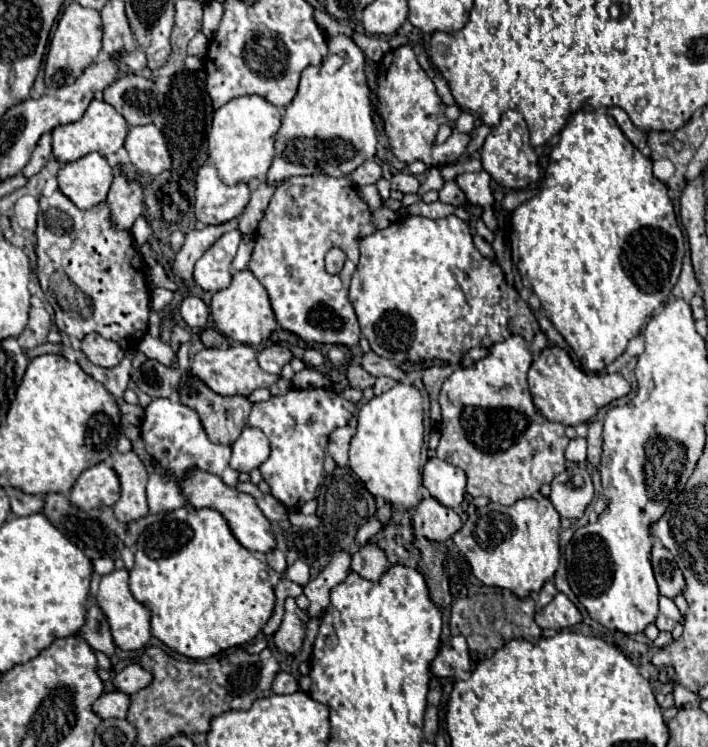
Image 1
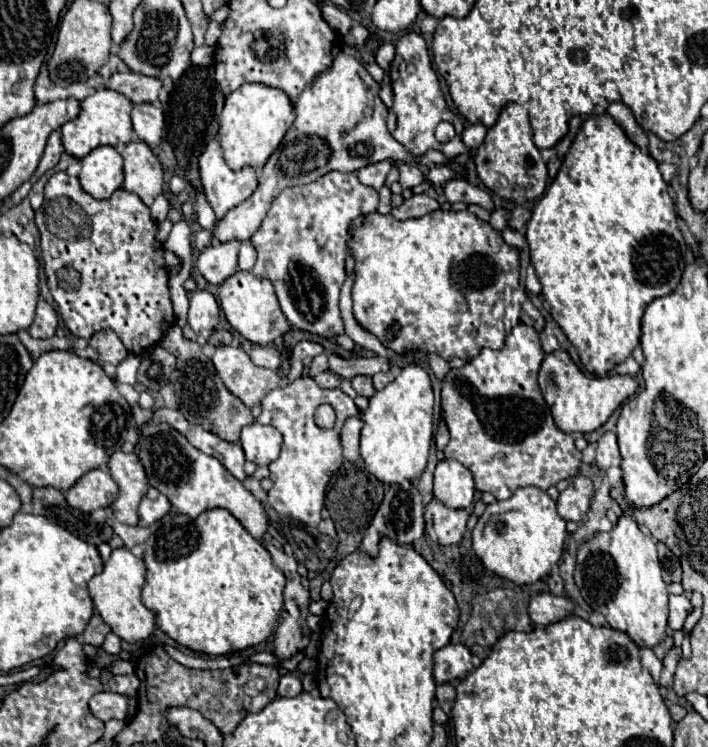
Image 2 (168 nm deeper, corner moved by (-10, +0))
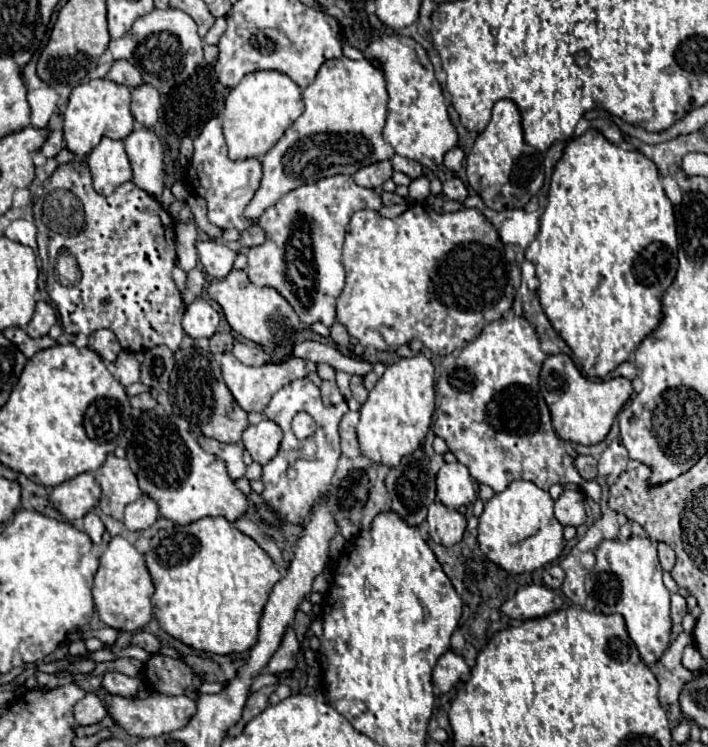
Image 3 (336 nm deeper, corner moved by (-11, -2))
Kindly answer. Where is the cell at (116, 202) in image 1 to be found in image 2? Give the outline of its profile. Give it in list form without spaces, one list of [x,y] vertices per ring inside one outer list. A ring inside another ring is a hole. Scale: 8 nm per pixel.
[[[132,140],[124,148],[120,148],[124,158],[124,188],[128,192],[136,192],[146,206],[154,202],[158,194],[162,194],[164,186],[164,170],[158,156],[152,148],[142,140]]]

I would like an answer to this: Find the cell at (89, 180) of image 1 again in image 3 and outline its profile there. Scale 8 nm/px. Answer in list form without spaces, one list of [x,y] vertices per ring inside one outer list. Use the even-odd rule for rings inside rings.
[[[103,138],[89,154],[87,164],[93,176],[93,188],[103,196],[113,194],[117,186],[131,180],[131,164],[121,140]]]

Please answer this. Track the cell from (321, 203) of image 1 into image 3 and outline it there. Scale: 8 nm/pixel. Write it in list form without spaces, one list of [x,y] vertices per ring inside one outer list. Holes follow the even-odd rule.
[[[345,174],[291,190],[259,218],[267,240],[249,250],[249,264],[245,268],[249,280],[255,286],[275,288],[305,326],[315,322],[327,328],[333,326],[335,302],[345,284],[345,268],[341,264],[345,226],[357,210],[379,210],[381,206],[381,196],[375,190],[357,186],[353,176]]]

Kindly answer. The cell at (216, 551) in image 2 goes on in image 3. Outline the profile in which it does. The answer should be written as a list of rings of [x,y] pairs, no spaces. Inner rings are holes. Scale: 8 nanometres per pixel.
[[[207,516],[187,526],[171,524],[151,538],[151,550],[145,554],[145,562],[155,586],[151,596],[153,614],[167,634],[195,650],[211,654],[237,654],[255,646],[263,608],[273,586],[281,580],[281,572],[257,542],[239,532],[235,524],[223,516]]]

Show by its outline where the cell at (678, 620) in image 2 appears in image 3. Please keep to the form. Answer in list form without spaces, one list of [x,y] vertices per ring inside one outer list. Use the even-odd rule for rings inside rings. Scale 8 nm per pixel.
[[[671,594],[671,620],[673,620],[673,624],[681,624],[687,612],[689,610],[687,610],[685,598],[679,594]]]

